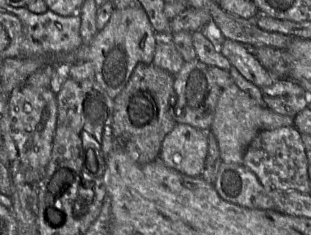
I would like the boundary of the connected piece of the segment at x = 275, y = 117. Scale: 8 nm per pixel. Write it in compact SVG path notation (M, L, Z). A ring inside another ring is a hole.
M233 83L222 89L209 130L217 139L222 162L242 164L247 147L260 131L292 125L294 125L294 117L260 106L248 93Z

